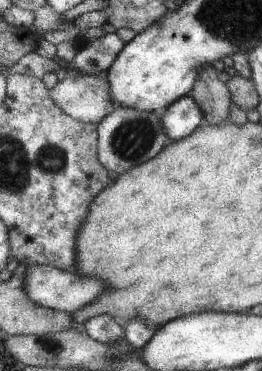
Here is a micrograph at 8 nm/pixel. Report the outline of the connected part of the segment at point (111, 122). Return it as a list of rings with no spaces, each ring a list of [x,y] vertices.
[[[120,106],[99,123],[99,160],[107,170],[119,175],[154,159],[169,143],[160,112]]]

